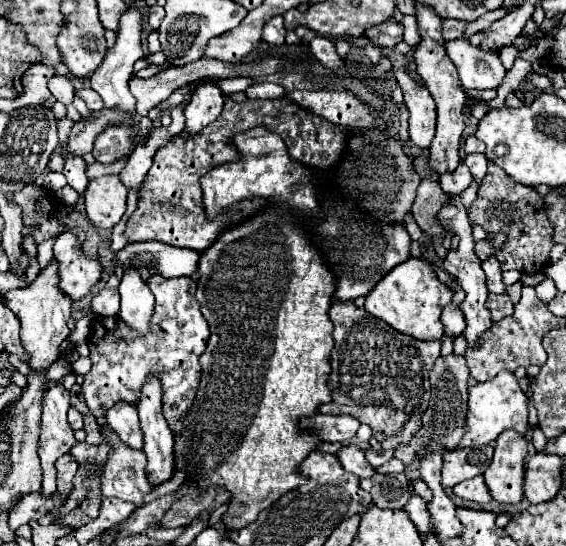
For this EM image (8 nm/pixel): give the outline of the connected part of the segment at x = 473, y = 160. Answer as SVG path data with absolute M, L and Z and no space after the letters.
M467 154L467 158L465 158L463 162L469 166L469 170L471 170L471 174L475 176L475 180L481 182L481 180L483 180L483 174L487 172L489 160L487 160L483 154Z

